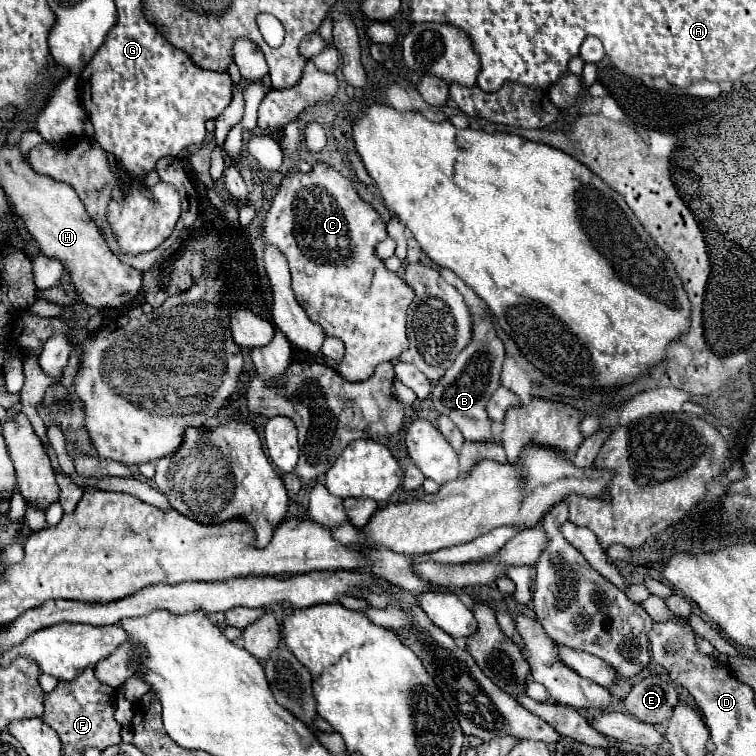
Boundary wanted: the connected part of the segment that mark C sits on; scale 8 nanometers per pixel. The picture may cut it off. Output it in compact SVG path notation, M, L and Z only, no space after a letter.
M317 161L309 173L289 171L283 177L277 195L273 197L265 215L263 239L265 243L277 245L287 257L297 303L305 309L313 323L323 327L325 335L339 337L345 343L346 352L337 371L347 381L369 379L379 363L397 361L399 355L407 349L405 319L407 307L411 305L415 293L397 273L387 271L385 263L375 255L375 245L385 237L387 231L381 215L357 195L351 179L343 177L323 161Z

